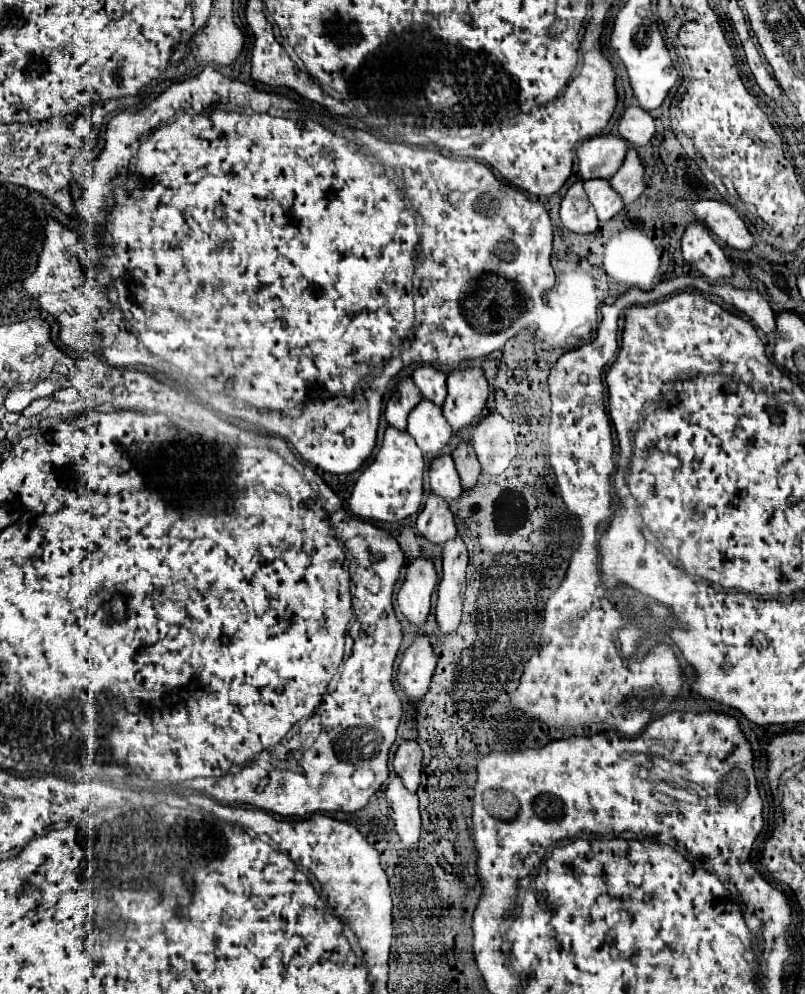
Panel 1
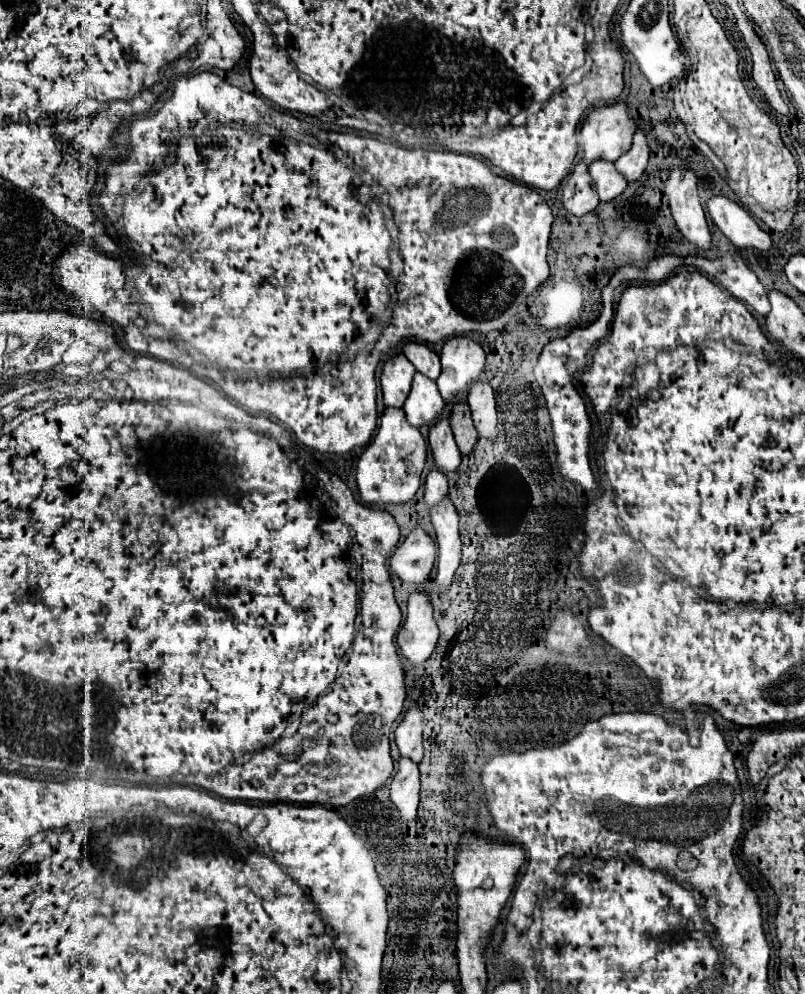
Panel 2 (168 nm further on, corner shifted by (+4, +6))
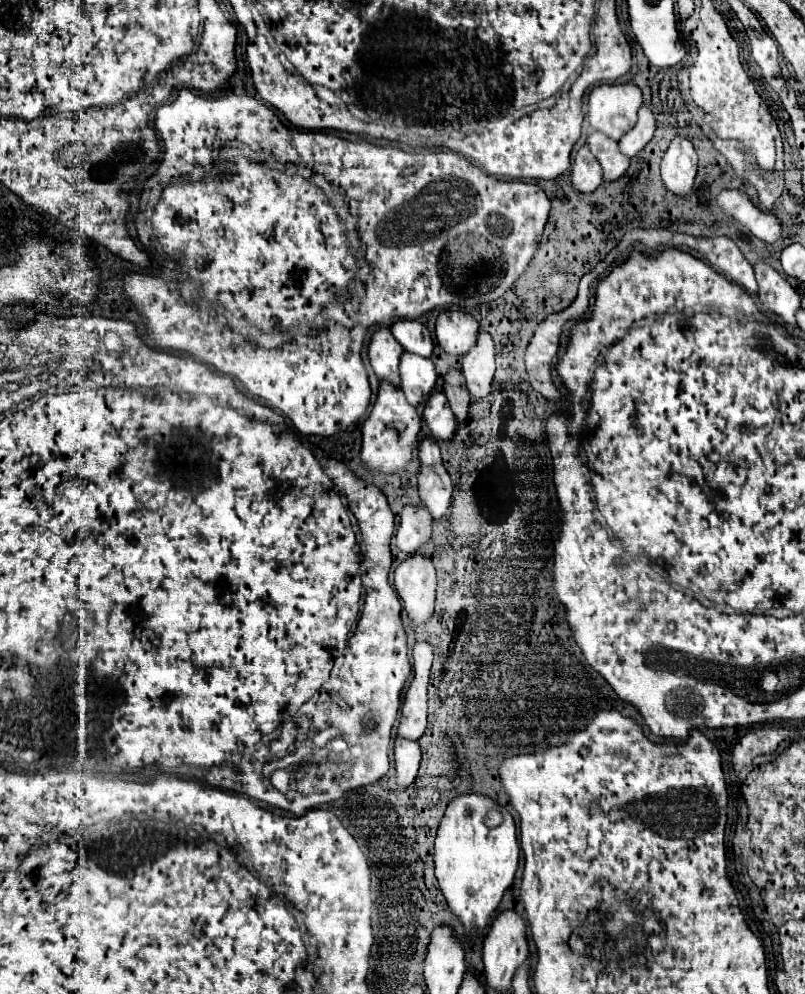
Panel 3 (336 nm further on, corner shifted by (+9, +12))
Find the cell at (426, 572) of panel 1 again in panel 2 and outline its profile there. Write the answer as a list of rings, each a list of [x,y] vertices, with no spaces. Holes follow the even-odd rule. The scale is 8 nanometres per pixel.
[[[415,528],[391,556],[391,570],[401,582],[419,588],[431,574],[437,558],[437,546],[423,528]]]

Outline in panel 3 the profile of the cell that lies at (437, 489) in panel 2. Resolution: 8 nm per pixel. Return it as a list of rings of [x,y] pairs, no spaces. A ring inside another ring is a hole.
[[[424,438],[418,442],[418,458],[422,464],[426,466],[434,466],[434,464],[440,464],[440,448],[438,448],[438,442],[434,442],[434,438]]]

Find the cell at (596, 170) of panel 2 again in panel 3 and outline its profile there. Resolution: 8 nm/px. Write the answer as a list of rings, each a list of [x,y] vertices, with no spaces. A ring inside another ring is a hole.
[[[592,132],[588,136],[588,146],[604,170],[604,180],[616,180],[628,170],[630,158],[626,158],[626,154],[618,150],[618,142],[606,138],[606,134]]]

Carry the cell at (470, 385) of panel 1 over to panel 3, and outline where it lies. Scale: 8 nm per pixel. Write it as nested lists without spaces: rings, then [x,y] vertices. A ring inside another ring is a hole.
[[[460,308],[440,310],[436,320],[436,338],[440,346],[452,354],[462,356],[466,354],[478,334],[478,320],[468,312]]]

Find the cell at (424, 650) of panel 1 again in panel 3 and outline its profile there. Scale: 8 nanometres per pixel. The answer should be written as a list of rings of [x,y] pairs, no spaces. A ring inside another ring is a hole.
[[[410,554],[394,572],[394,588],[414,622],[426,622],[434,612],[436,570],[428,556]]]

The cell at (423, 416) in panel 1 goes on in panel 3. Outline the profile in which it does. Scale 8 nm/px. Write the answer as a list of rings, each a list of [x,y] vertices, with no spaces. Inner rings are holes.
[[[402,354],[400,358],[400,388],[406,394],[408,402],[412,406],[418,406],[420,402],[424,402],[428,398],[428,394],[434,390],[434,382],[436,382],[436,370],[430,358],[418,358],[418,354]]]

